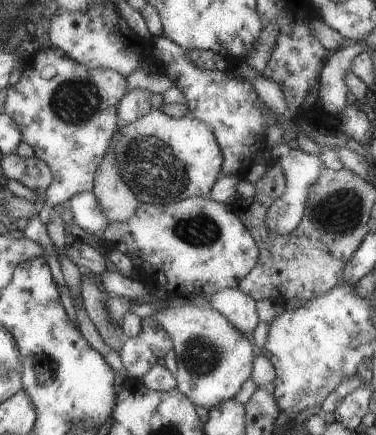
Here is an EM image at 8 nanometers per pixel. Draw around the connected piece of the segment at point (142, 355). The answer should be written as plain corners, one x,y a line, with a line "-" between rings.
152,317
141,319
140,332
125,339
118,352
128,380
140,378
172,348
168,333

